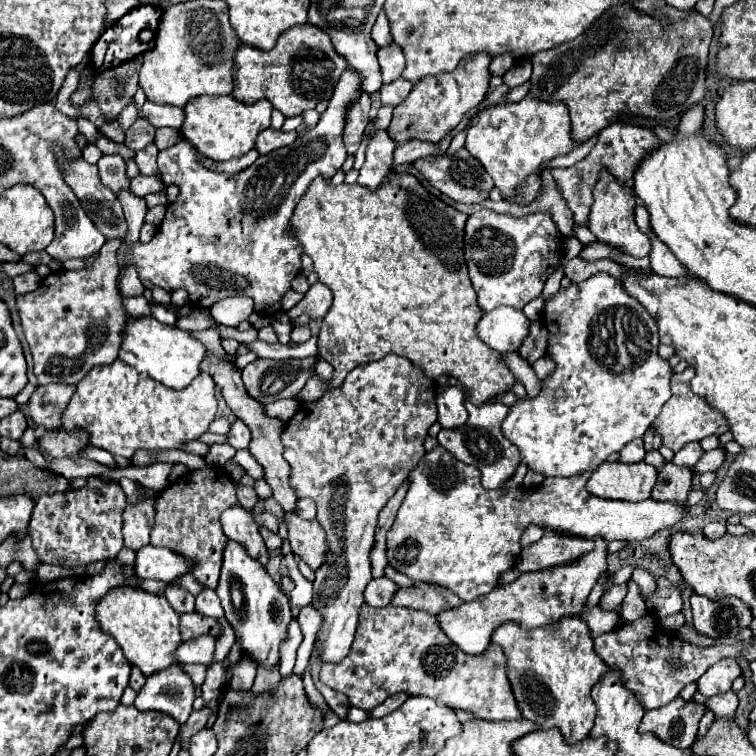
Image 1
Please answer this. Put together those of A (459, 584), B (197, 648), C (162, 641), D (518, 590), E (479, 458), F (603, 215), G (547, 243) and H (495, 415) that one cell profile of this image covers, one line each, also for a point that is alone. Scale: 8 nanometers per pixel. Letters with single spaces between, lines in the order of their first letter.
A
B
C
D
E H
F
G

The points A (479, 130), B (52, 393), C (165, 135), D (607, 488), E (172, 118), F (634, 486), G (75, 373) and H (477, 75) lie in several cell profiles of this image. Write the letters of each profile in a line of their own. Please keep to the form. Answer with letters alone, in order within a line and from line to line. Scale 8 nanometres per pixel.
A
B
C
D F
E
G
H

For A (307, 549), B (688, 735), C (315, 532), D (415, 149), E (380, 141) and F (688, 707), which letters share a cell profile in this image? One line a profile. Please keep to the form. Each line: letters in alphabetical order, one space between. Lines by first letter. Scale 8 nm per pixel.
A C
B F
D
E

